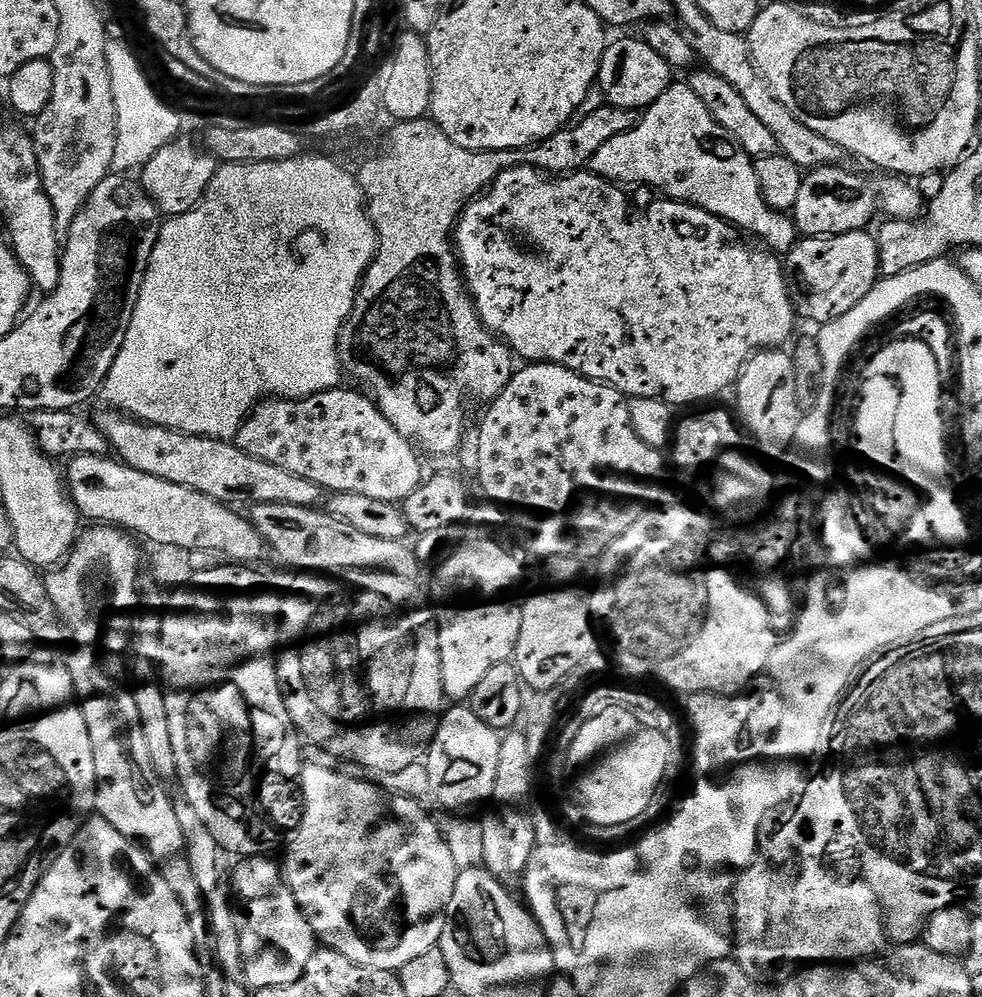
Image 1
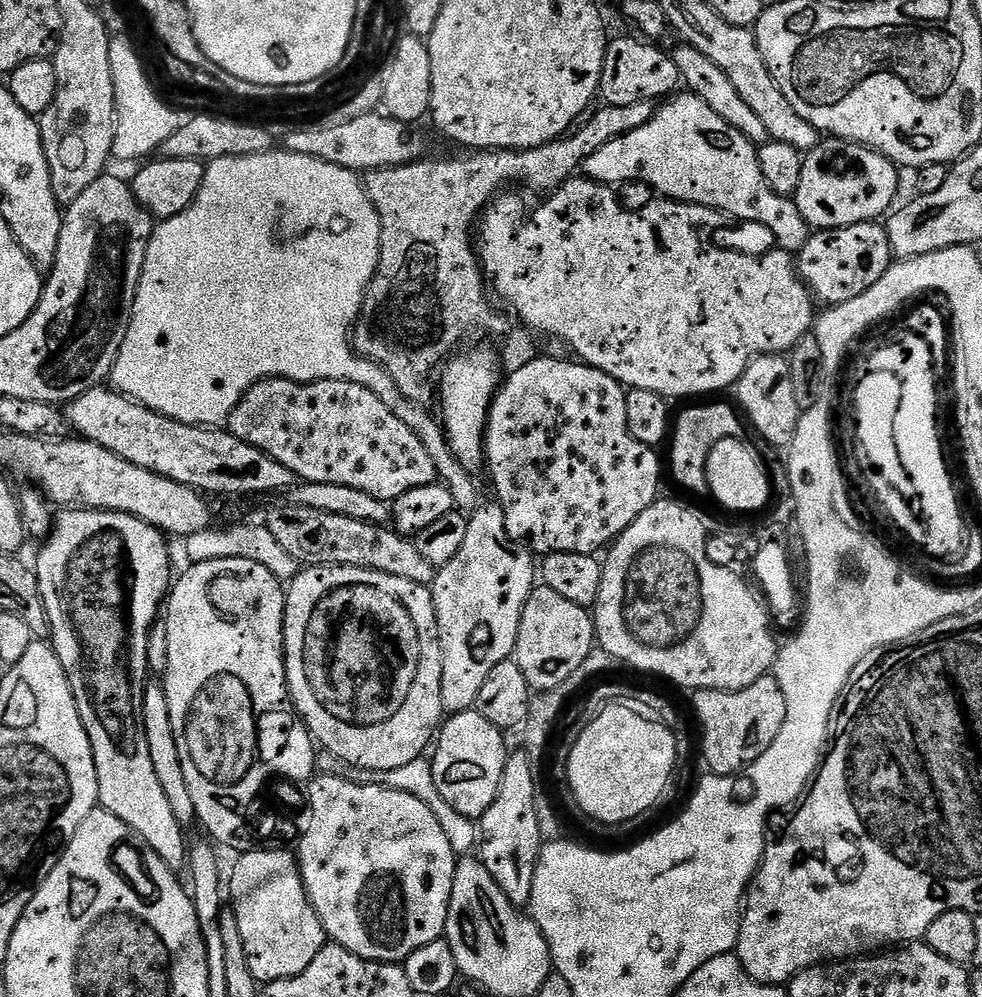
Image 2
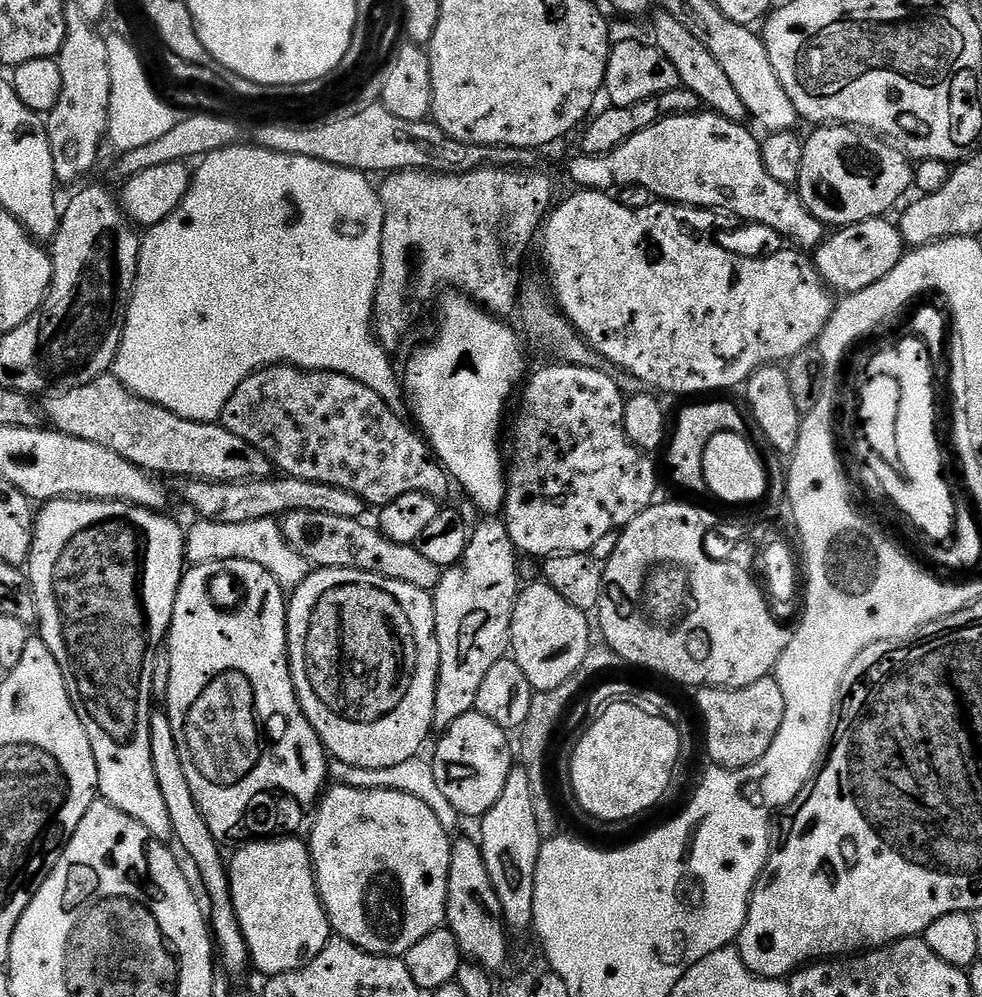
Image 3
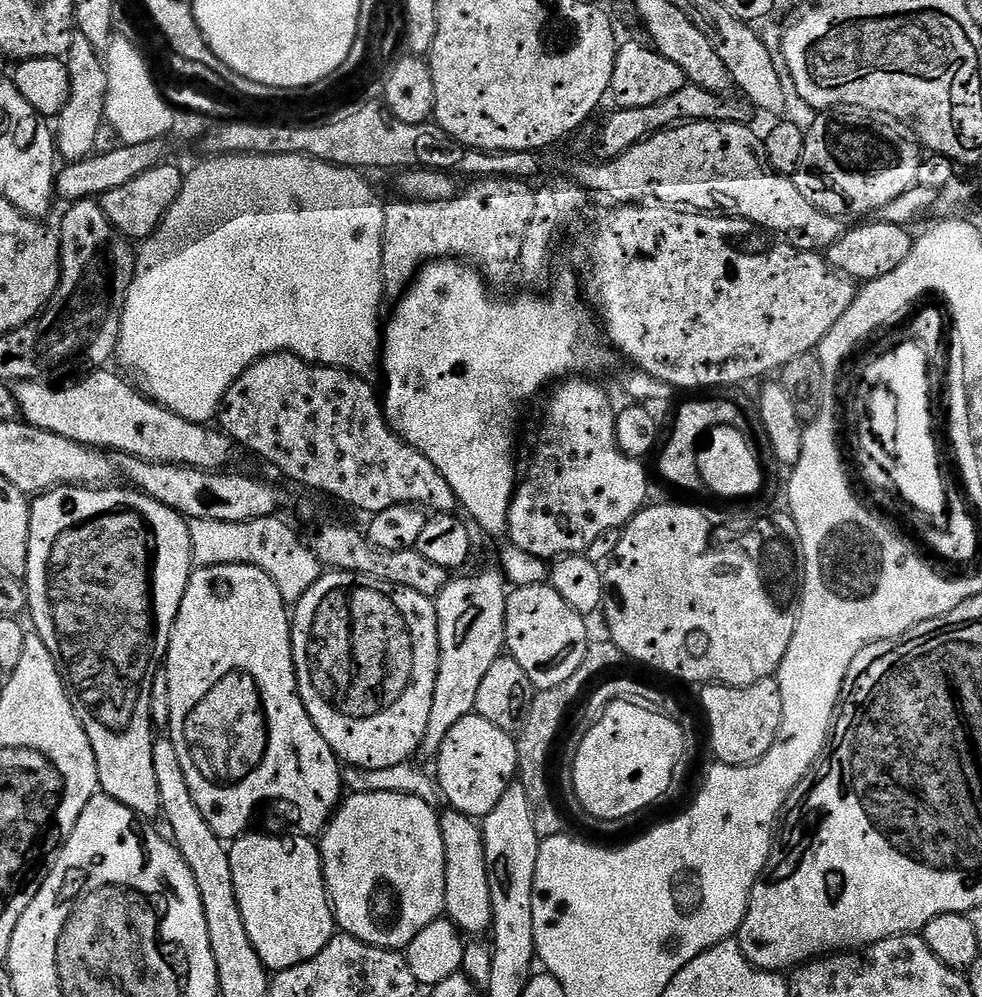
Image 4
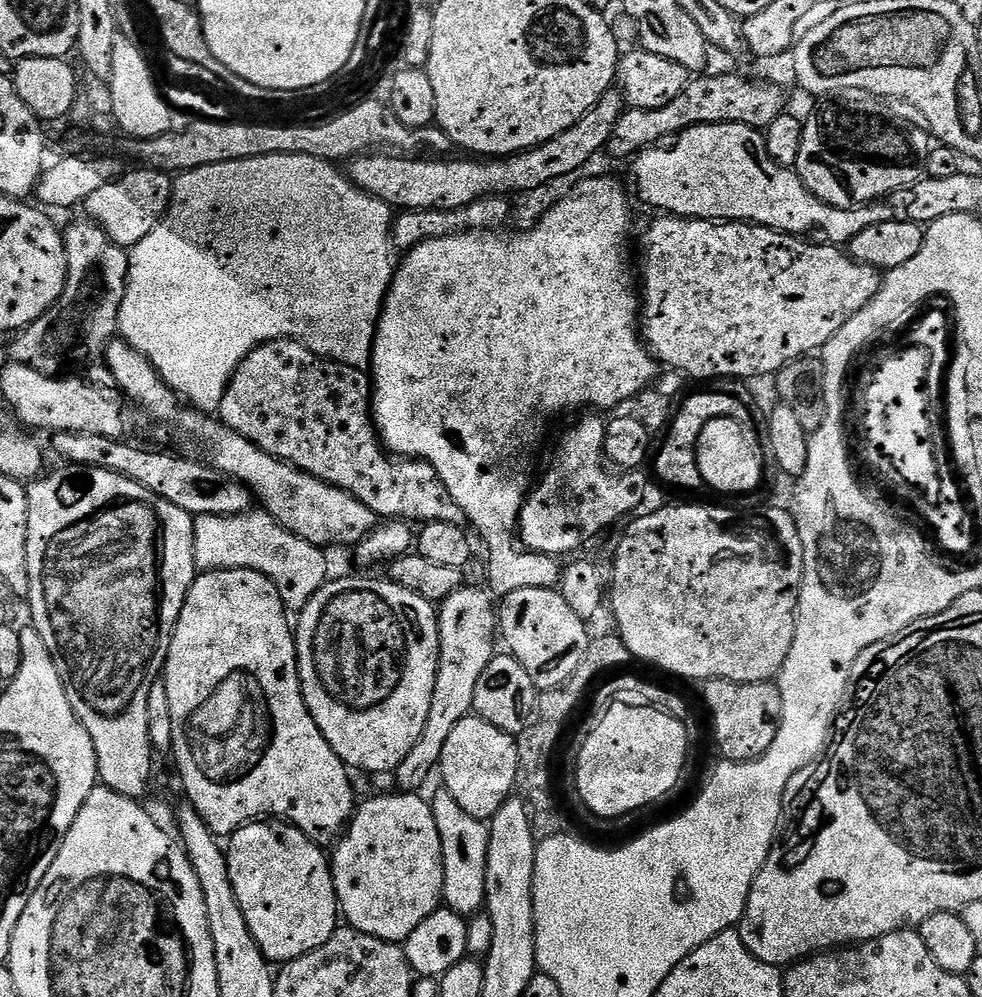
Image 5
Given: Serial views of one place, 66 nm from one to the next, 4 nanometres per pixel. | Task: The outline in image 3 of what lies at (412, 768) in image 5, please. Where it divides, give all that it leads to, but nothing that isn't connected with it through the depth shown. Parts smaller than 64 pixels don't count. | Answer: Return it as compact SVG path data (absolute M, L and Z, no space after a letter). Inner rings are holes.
M484 518L471 529L464 557L459 564L453 564L441 575L432 601L436 611L436 637L440 651L440 673L436 683L432 719L437 729L449 728L455 720L475 709L478 690L486 674L490 674L490 666L494 666L494 662L505 659L509 651L512 638L512 615L517 595L522 587L520 568L516 565L516 559L518 559L518 553L512 544L512 539L508 537L508 527L504 525L503 519Z

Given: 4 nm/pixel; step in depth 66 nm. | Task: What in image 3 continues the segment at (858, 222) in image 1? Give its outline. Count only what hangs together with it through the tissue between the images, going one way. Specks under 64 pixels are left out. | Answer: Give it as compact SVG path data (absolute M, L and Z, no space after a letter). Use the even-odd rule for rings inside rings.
M825 124L817 127L816 132L812 137L807 137L804 140L804 153L802 154L802 174L800 175L800 182L798 191L800 194L800 201L806 206L806 210L815 220L821 220L826 226L831 226L833 229L845 228L848 224L857 224L858 222L866 222L867 220L878 220L889 215L888 211L907 194L908 188L913 187L914 184L914 168L910 163L909 157L905 156L899 147L893 146L891 143L885 142L883 139L877 138L875 135L869 134L867 131L859 128L853 128L846 124Z

